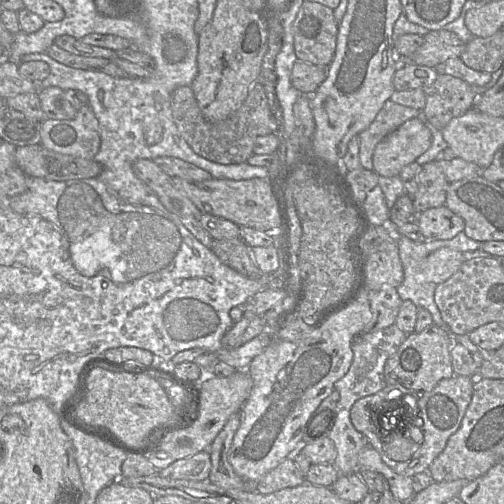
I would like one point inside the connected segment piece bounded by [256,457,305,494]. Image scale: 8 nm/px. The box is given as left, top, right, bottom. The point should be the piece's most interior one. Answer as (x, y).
(286, 475)

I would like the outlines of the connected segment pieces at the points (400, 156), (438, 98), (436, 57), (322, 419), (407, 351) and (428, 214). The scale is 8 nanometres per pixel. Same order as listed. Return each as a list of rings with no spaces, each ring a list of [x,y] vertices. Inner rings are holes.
[[[418,117],[404,122],[384,137],[373,152],[373,171],[383,177],[399,176],[401,170],[431,145],[432,135]]]
[[[438,74],[433,84],[424,89],[424,117],[436,129],[442,131],[453,118],[472,109],[476,93],[482,93],[484,90],[486,86],[479,88],[454,76]]]
[[[448,30],[430,31],[423,36],[423,44],[409,58],[401,58],[400,63],[413,63],[434,68],[449,58],[460,57],[467,43]]]
[[[334,390],[320,403],[304,426],[302,443],[311,443],[329,437],[335,423],[335,407],[339,397],[339,392]]]
[[[434,323],[421,332],[413,332],[384,365],[384,379],[387,385],[401,385],[413,391],[430,391],[442,379],[454,375],[450,350],[452,341],[447,333]]]
[[[445,205],[429,208],[418,214],[416,223],[425,242],[452,239],[465,227],[464,220]]]

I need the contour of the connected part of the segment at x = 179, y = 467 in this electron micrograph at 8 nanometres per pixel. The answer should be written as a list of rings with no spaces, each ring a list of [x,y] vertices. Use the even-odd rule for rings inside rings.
[[[201,451],[191,457],[176,460],[168,467],[158,471],[161,477],[191,481],[209,479],[211,459],[209,451]]]

